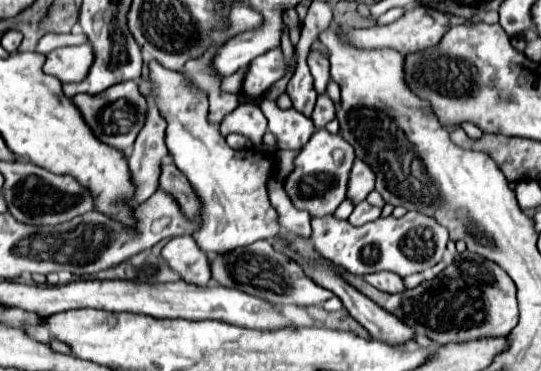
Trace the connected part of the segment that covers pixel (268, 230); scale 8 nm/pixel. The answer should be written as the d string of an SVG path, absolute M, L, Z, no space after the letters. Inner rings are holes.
M156 60L146 62L148 74L138 80L140 92L150 98L168 122L166 146L178 170L188 178L200 200L200 214L192 220L198 228L194 240L204 252L226 252L250 242L278 234L278 214L270 206L266 180L272 170L268 154L256 156L254 150L232 150L220 134L220 124L208 120L208 96L184 74L166 70Z

